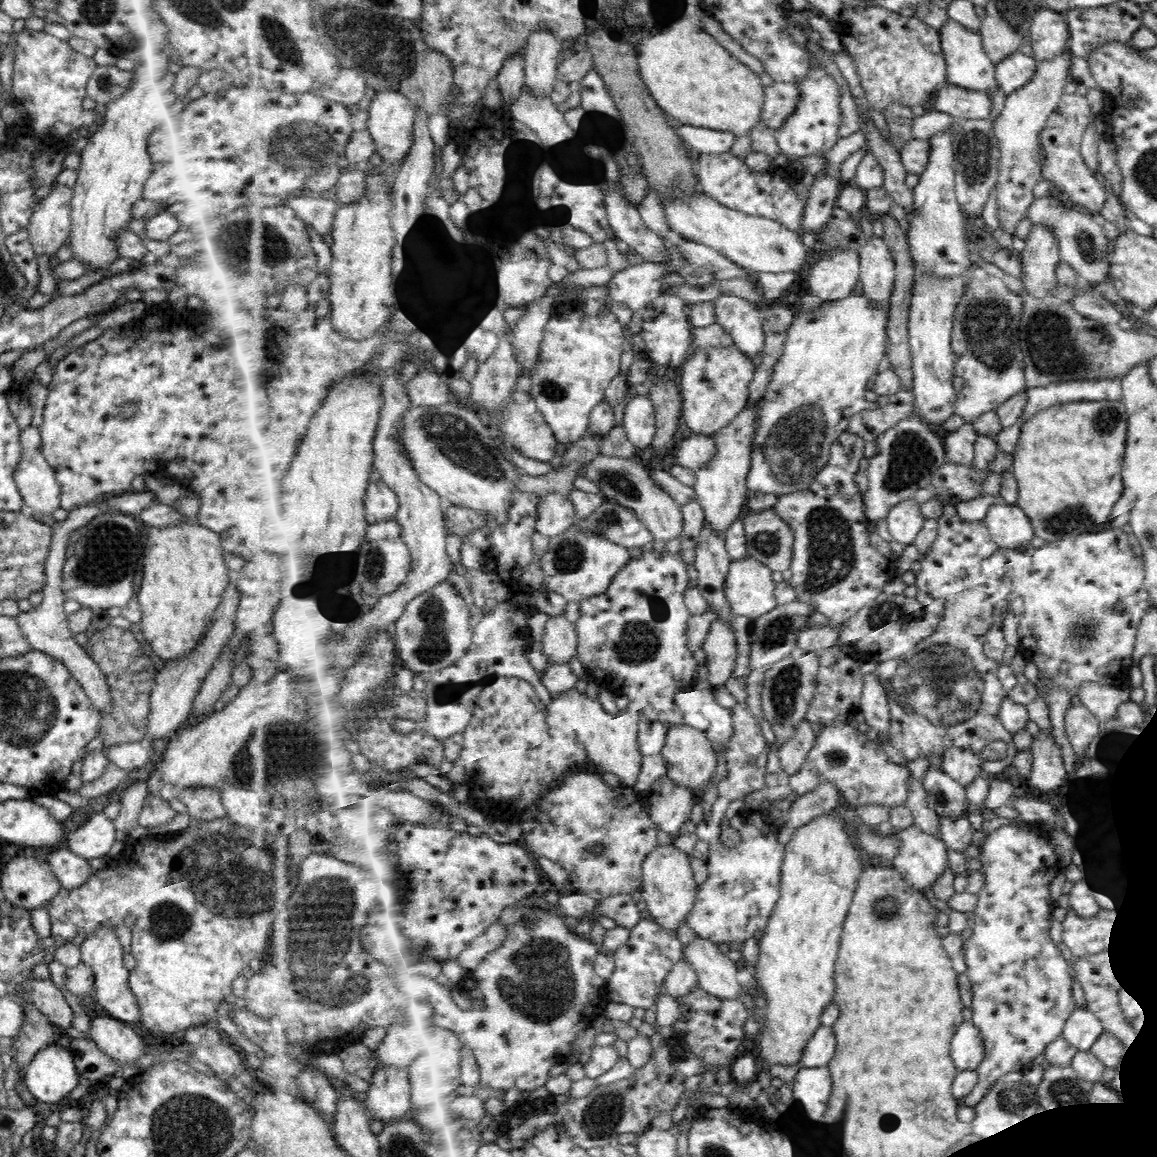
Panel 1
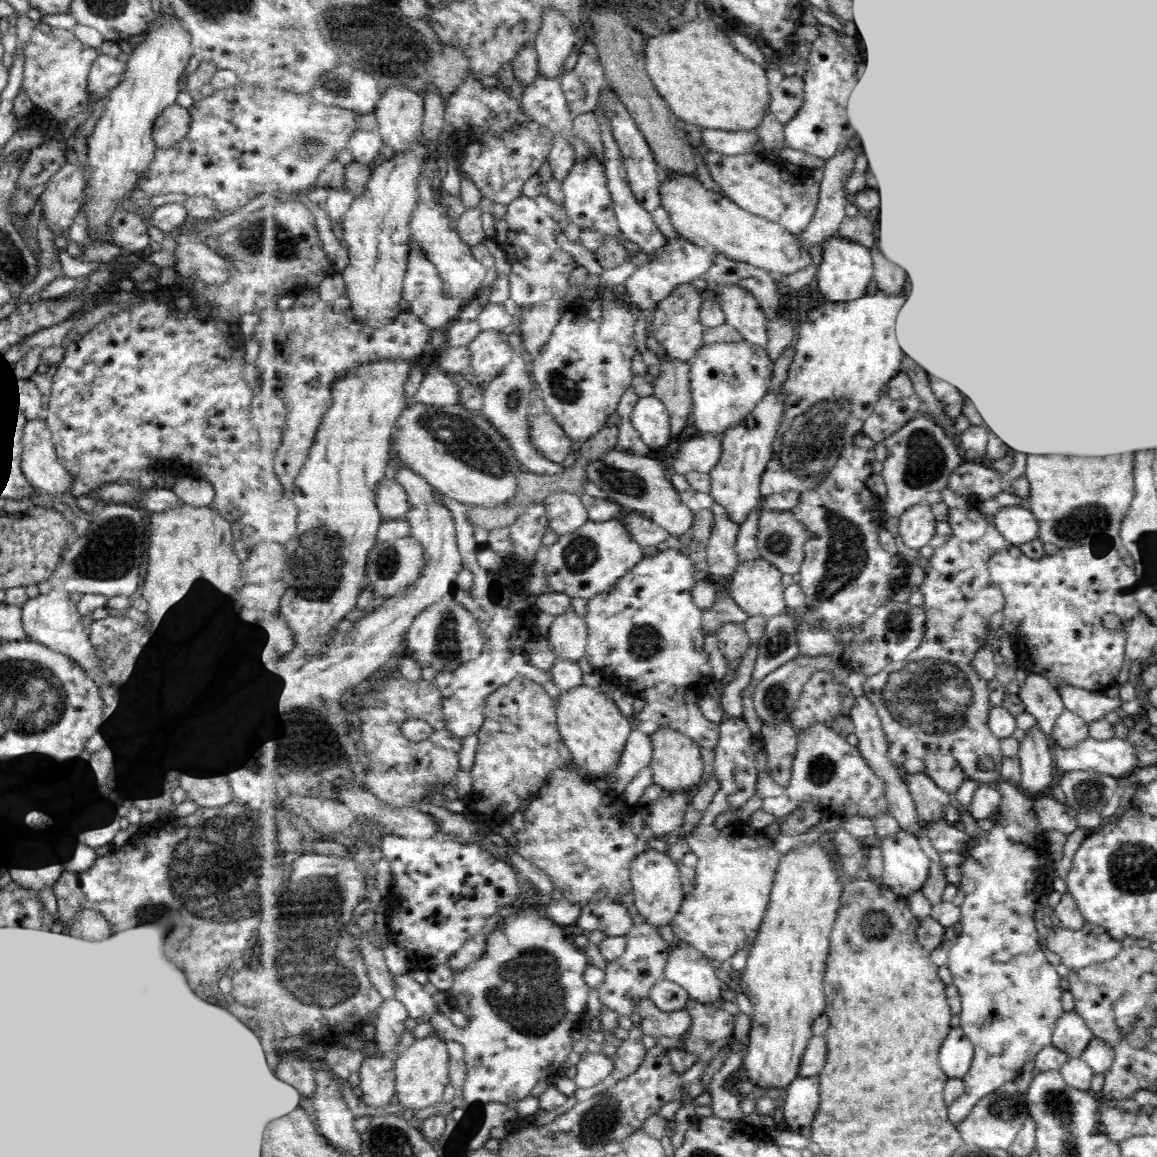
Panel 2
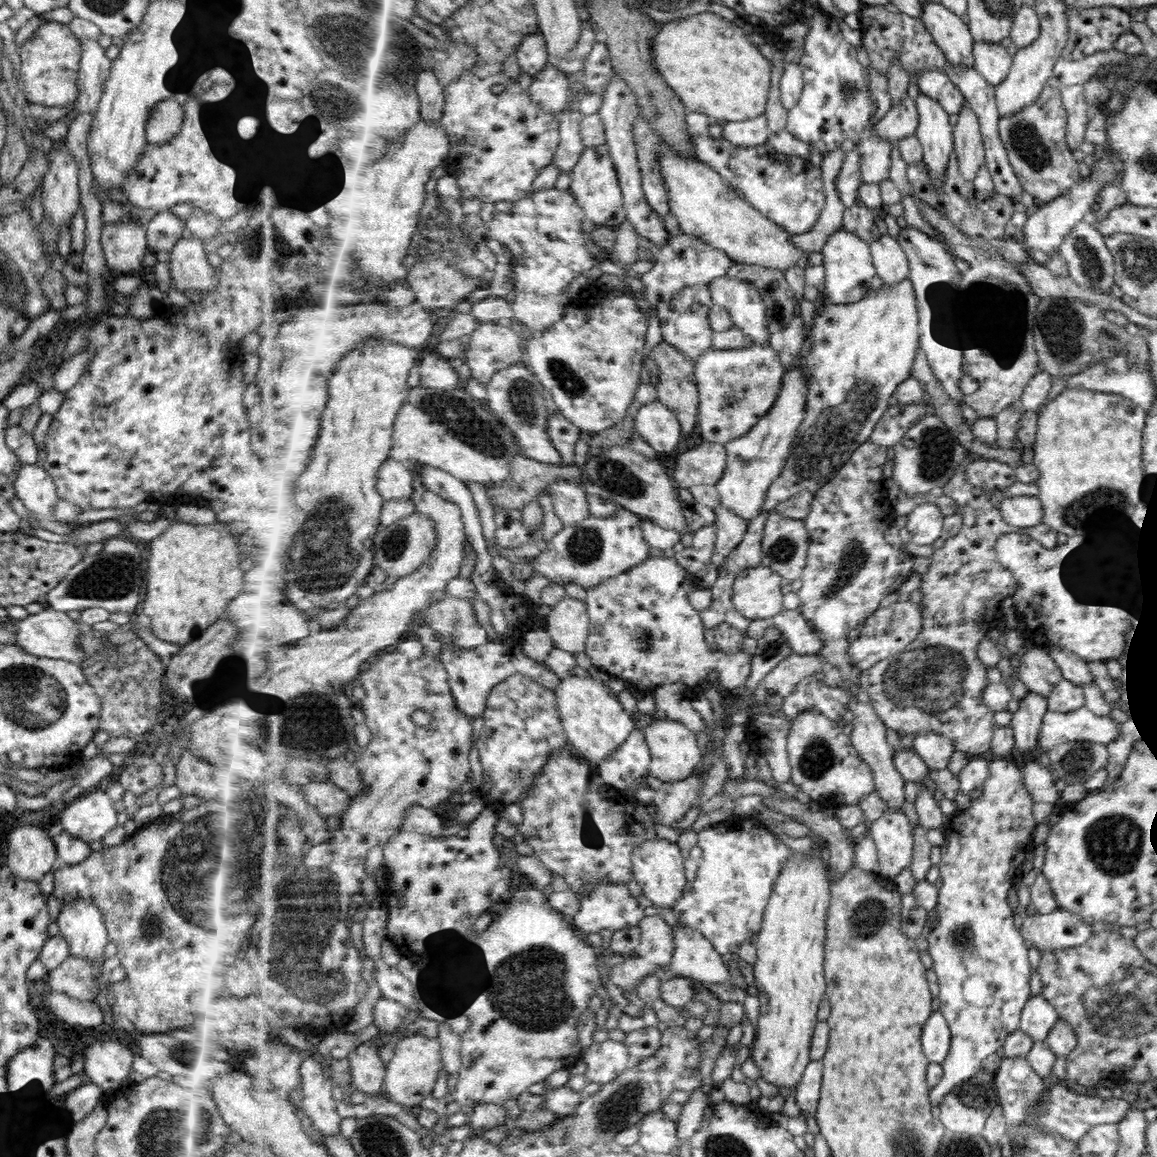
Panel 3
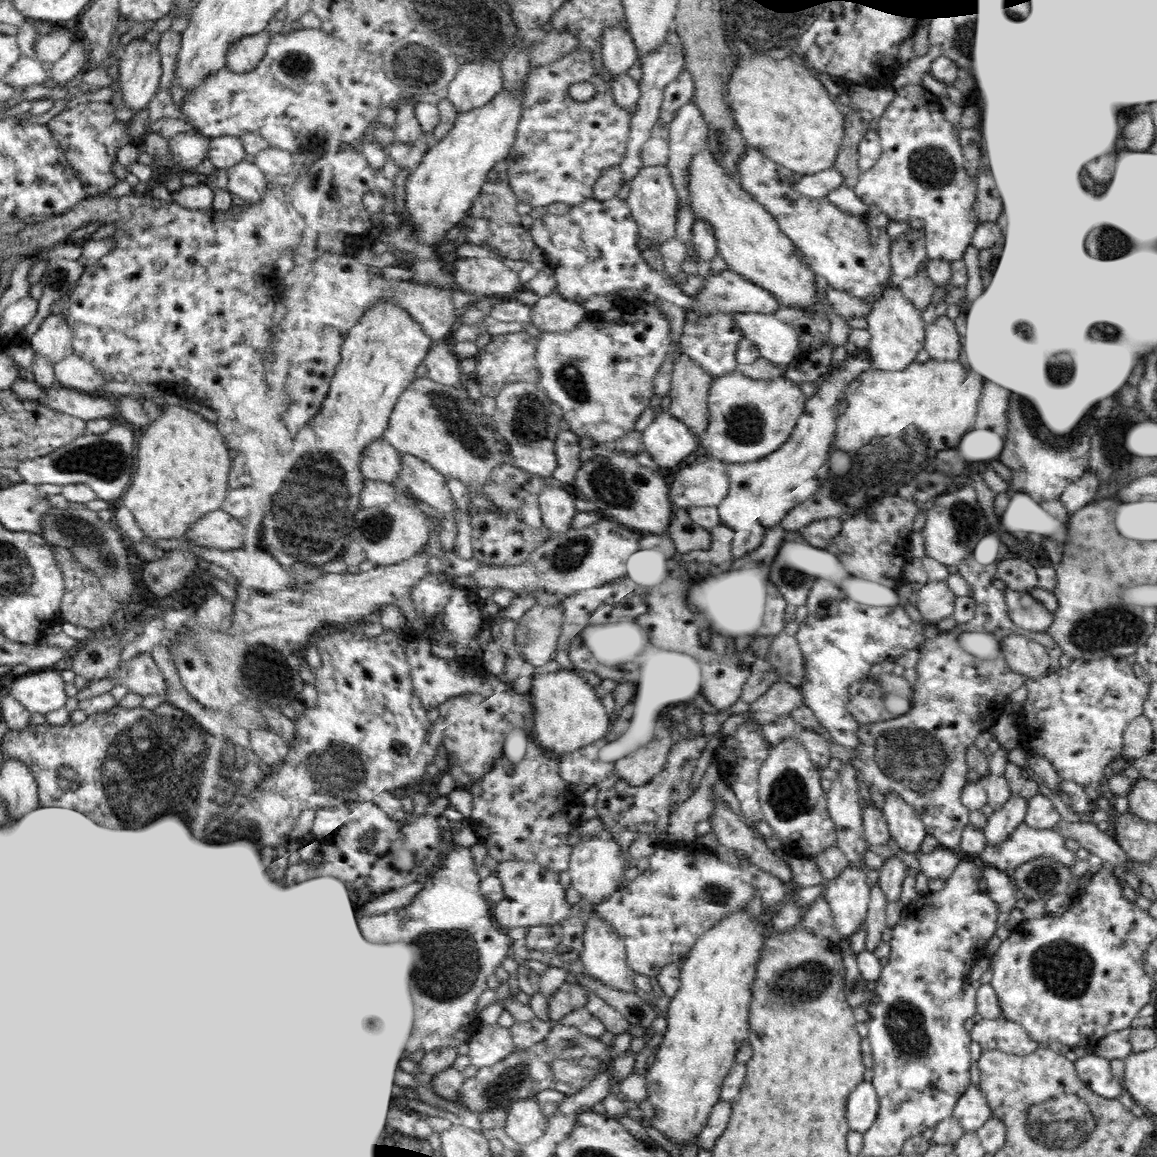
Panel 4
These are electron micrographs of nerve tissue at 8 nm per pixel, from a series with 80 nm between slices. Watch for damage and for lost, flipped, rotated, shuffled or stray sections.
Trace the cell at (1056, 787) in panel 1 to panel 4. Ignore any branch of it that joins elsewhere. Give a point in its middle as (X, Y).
(1002, 824)

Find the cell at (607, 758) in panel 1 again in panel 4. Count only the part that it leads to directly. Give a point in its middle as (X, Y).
(570, 717)

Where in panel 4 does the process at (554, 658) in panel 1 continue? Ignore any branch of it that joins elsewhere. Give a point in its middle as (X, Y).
(540, 631)

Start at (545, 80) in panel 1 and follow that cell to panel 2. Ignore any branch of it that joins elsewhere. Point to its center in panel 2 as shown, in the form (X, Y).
(557, 41)

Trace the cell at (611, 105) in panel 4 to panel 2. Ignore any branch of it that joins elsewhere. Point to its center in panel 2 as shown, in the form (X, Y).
(497, 144)

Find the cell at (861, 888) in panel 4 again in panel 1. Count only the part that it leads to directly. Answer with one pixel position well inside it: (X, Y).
(923, 858)

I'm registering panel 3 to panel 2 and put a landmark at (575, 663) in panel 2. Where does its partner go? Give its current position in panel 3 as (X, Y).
(578, 659)

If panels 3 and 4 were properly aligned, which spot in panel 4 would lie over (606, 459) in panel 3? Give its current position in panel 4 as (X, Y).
(605, 473)

